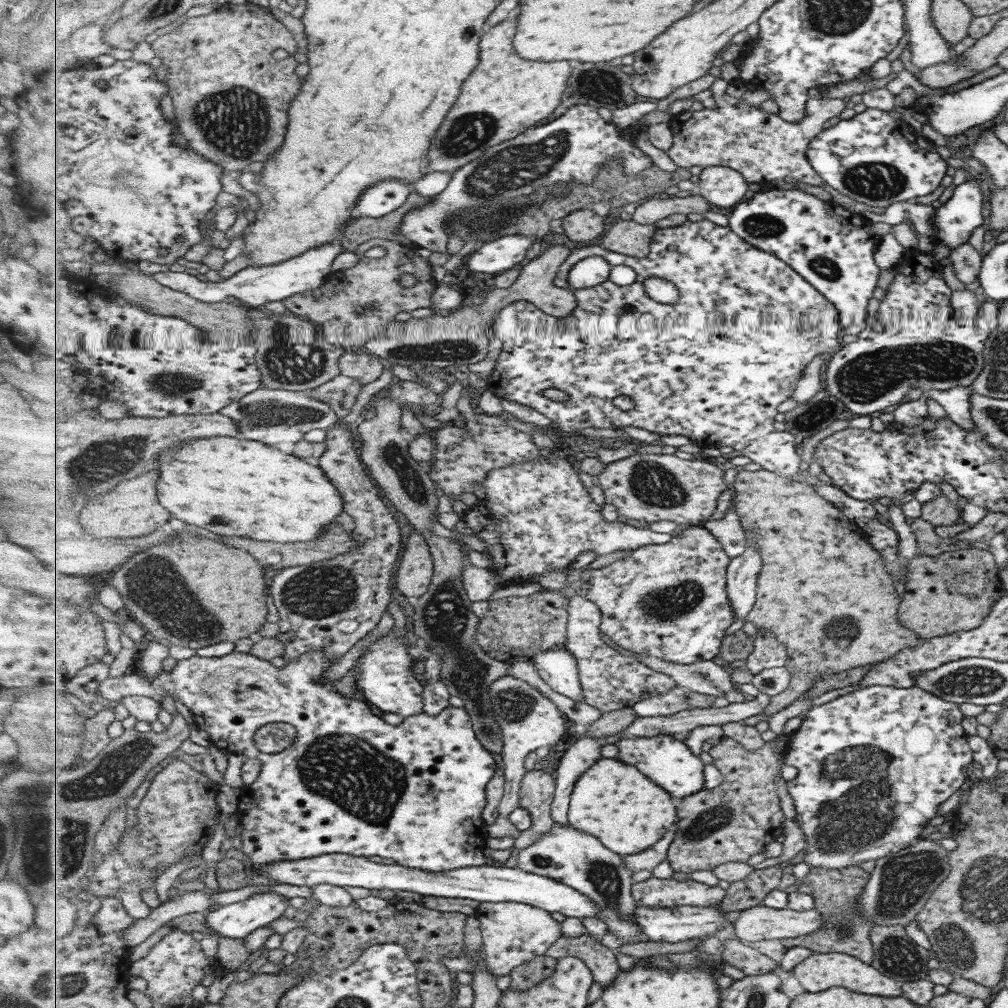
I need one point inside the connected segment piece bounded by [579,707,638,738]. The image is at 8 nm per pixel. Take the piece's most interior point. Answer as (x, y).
(611, 723)

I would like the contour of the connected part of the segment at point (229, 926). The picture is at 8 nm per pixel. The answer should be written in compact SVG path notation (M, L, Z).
M260 892L246 900L220 906L207 913L205 926L213 930L215 936L245 938L253 930L268 926L287 912L289 898L277 892Z

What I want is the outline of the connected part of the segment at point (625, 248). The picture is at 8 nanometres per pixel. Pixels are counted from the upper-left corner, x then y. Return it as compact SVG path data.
M631 220L619 221L606 232L602 246L613 252L645 258L650 253L655 224L643 225Z

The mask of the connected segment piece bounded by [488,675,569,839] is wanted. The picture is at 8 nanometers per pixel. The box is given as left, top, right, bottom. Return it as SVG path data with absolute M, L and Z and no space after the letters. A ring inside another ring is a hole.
M505 675L496 680L490 689L490 695L493 701L494 713L499 721L504 736L504 747L502 752L502 762L504 763L504 792L500 805L497 808L499 816L493 825L488 828L490 837L518 837L521 831L515 827L515 824L509 820L511 814L520 808L520 788L524 776L528 773L525 768L525 758L529 752L541 748L541 746L553 748L563 734L565 734L569 722L565 721L566 716L557 708L553 700L546 698L525 679L515 678L515 676Z

